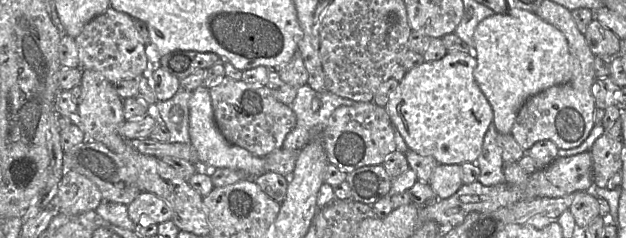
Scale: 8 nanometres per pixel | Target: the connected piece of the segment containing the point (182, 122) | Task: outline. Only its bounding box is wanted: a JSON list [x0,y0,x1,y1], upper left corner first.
[156,91,192,143]

